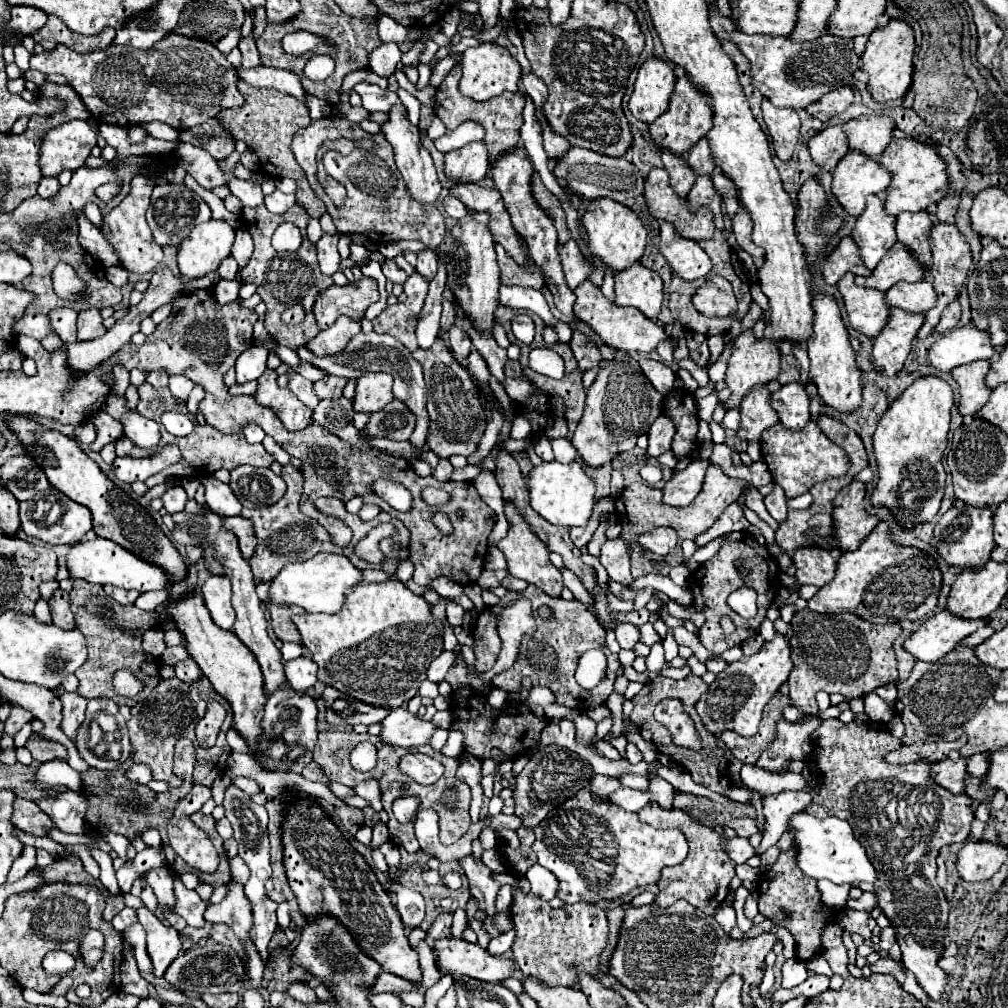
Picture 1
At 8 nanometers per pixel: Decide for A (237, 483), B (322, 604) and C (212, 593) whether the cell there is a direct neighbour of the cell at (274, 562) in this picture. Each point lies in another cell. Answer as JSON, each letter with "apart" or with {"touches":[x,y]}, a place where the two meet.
{"A":{"touches":[274,502]},"B":{"touches":[314,556]},"C":"apart"}

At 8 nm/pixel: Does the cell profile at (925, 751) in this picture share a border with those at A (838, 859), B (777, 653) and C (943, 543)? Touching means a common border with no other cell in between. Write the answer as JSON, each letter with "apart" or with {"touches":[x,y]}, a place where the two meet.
{"A":"apart","B":"apart","C":"apart"}

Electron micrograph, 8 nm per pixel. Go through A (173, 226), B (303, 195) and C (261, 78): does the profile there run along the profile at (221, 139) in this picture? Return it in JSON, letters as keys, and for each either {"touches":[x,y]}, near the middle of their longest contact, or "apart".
{"A":"apart","B":{"touches":[225,126]},"C":"apart"}

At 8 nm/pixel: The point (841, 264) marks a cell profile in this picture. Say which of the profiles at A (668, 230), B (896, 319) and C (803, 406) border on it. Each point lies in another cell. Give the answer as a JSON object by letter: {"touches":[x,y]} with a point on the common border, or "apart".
{"A":"apart","B":"apart","C":"apart"}

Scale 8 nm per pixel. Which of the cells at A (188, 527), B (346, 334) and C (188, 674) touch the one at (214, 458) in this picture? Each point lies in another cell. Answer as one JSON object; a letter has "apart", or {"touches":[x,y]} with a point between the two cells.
{"A":"apart","B":"apart","C":"apart"}

